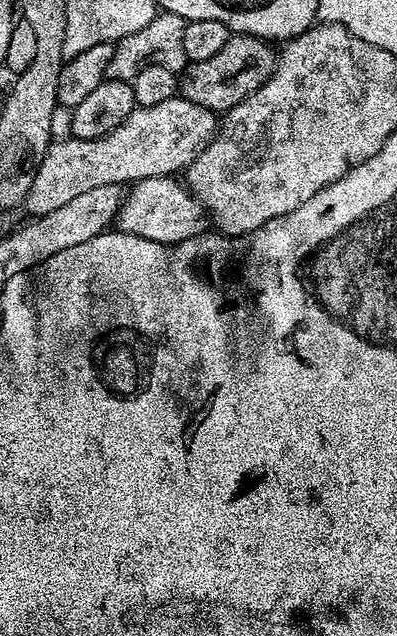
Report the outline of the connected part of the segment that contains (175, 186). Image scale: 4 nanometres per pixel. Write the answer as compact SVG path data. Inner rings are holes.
M173 176L140 179L133 182L129 189L116 218L117 228L121 232L152 239L156 243L174 245L175 242L193 237L207 228L208 221L202 205L181 180Z

